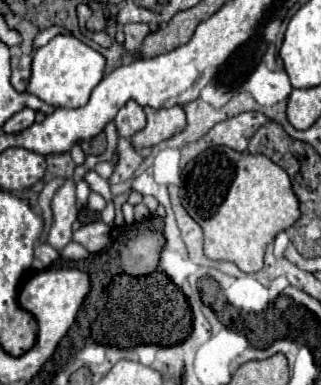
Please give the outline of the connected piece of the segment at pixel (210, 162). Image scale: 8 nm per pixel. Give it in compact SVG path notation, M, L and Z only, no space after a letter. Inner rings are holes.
M214 146L198 154L184 166L182 172L182 206L204 230L204 254L210 260L234 262L242 272L258 272L266 248L274 242L278 232L288 230L300 216L298 198L292 192L288 174L264 154L238 154L228 146Z

